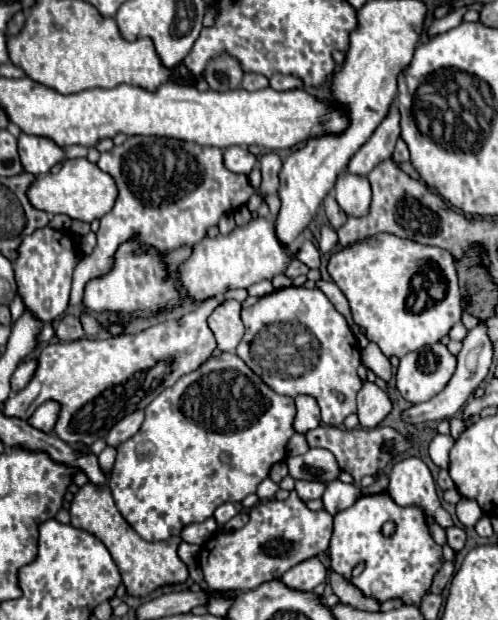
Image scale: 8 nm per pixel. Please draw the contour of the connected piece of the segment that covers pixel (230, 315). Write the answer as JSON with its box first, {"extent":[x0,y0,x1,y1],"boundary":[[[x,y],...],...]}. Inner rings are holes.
{"extent":[208,300,244,352],"boundary":[[[226,300],[208,318],[208,326],[216,336],[218,350],[222,352],[236,352],[236,346],[242,340],[244,324],[240,320],[240,310],[240,302]]]}

